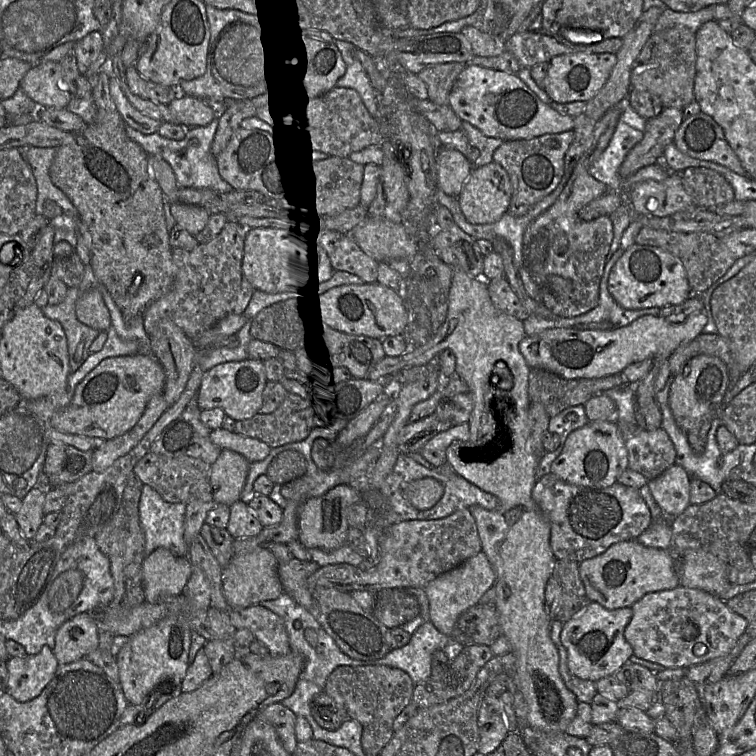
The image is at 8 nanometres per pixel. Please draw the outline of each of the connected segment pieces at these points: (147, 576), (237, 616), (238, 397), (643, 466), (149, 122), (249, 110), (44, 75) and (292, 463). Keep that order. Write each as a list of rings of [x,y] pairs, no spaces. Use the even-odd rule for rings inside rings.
[[[157,548],[145,557],[142,565],[146,601],[153,604],[165,597],[181,595],[192,571],[188,557],[177,556],[166,548]]]
[[[261,605],[240,609],[229,609],[229,619],[236,630],[249,630],[253,634],[254,639],[260,641],[267,648],[269,655],[278,657],[291,652],[284,620]]]
[[[247,359],[223,363],[207,371],[197,394],[200,410],[221,409],[226,417],[235,422],[257,415],[263,405],[263,390],[268,382],[263,363],[260,360]]]
[[[619,424],[628,452],[628,469],[641,473],[647,480],[653,480],[675,464],[676,450],[667,432],[662,428],[652,431],[644,430],[639,426]]]
[[[111,75],[109,80],[109,90],[115,107],[126,126],[130,126],[146,135],[158,132],[161,123],[165,121],[155,121],[136,110],[124,96],[117,79],[111,77]]]
[[[246,99],[227,105],[219,111],[219,124],[211,145],[215,159],[225,149],[235,130],[240,128],[241,121],[256,116],[257,110],[258,107]]]
[[[59,62],[34,65],[23,77],[20,88],[39,108],[67,109],[72,95],[63,84]]]
[[[282,452],[270,462],[266,476],[275,484],[283,486],[302,477],[307,471],[307,462],[299,452]]]

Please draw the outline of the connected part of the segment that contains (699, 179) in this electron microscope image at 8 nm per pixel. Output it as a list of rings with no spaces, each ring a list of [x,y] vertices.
[[[689,167],[681,174],[683,186],[695,206],[715,208],[735,199],[730,182],[715,170],[706,167]]]

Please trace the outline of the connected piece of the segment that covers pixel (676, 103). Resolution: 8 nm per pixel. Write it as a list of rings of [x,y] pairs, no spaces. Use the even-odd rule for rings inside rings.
[[[678,25],[653,31],[632,65],[631,88],[649,91],[660,99],[663,107],[683,110],[695,100],[696,59],[696,37],[689,28]]]

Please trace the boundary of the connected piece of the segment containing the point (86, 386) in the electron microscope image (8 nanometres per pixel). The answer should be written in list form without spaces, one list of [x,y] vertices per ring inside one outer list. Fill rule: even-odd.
[[[136,354],[104,359],[76,387],[70,403],[52,415],[48,427],[67,434],[111,440],[136,426],[149,401],[163,393],[165,382],[165,371],[154,356]]]

